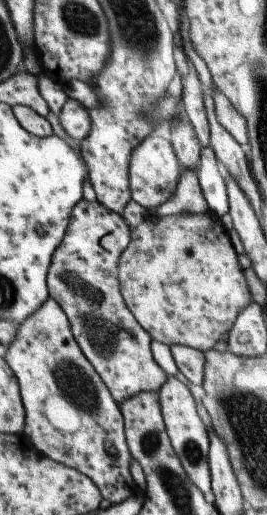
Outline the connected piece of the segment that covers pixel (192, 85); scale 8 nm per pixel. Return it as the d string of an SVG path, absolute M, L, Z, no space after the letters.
M185 57L185 62L187 62L188 71L180 80L181 102L183 102L185 116L187 116L191 128L197 136L200 148L203 148L209 142L209 126L203 108L203 85L199 80L199 72L197 72L191 60Z

